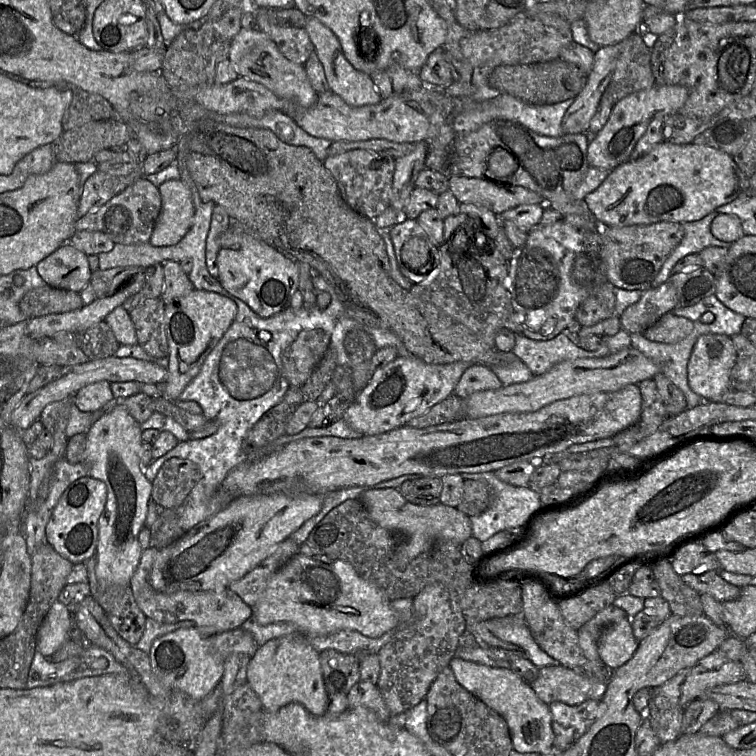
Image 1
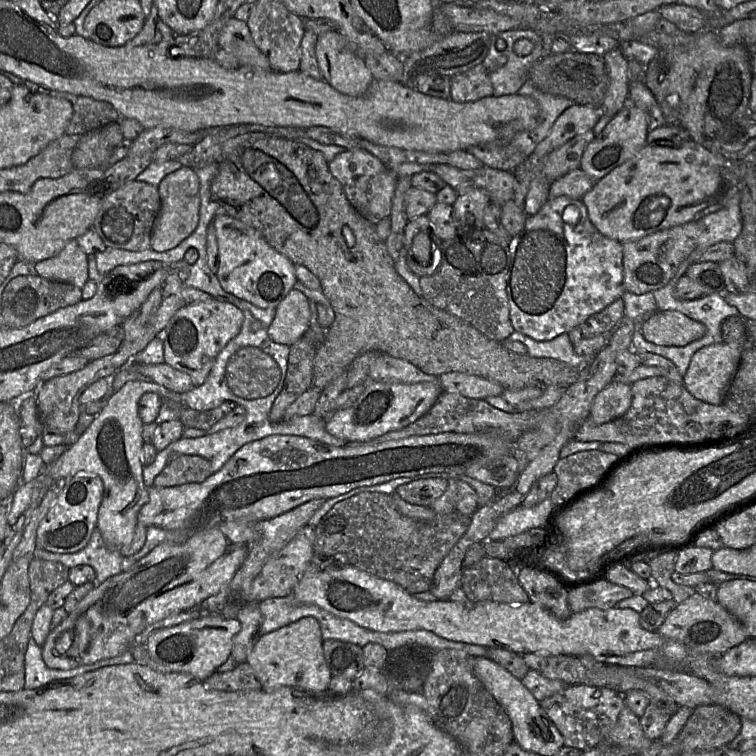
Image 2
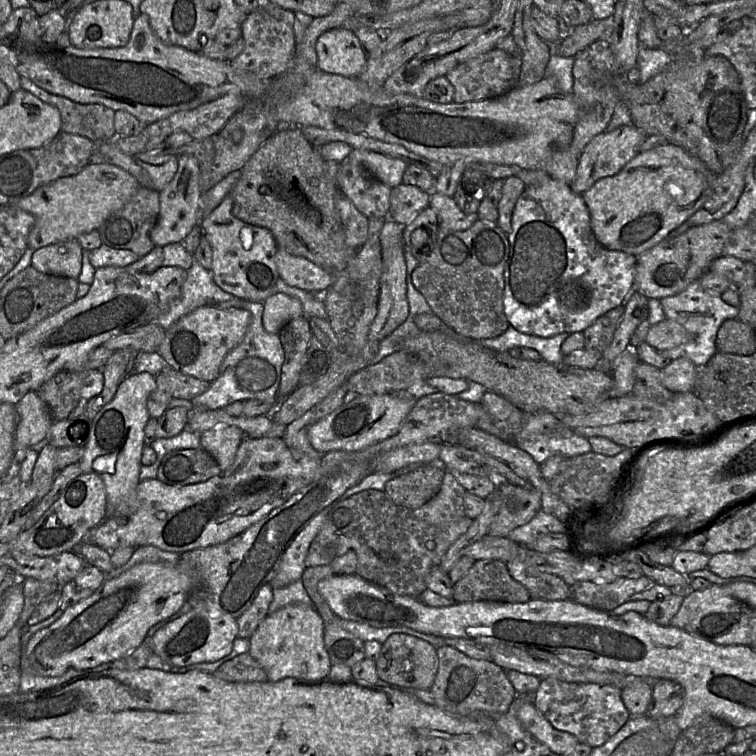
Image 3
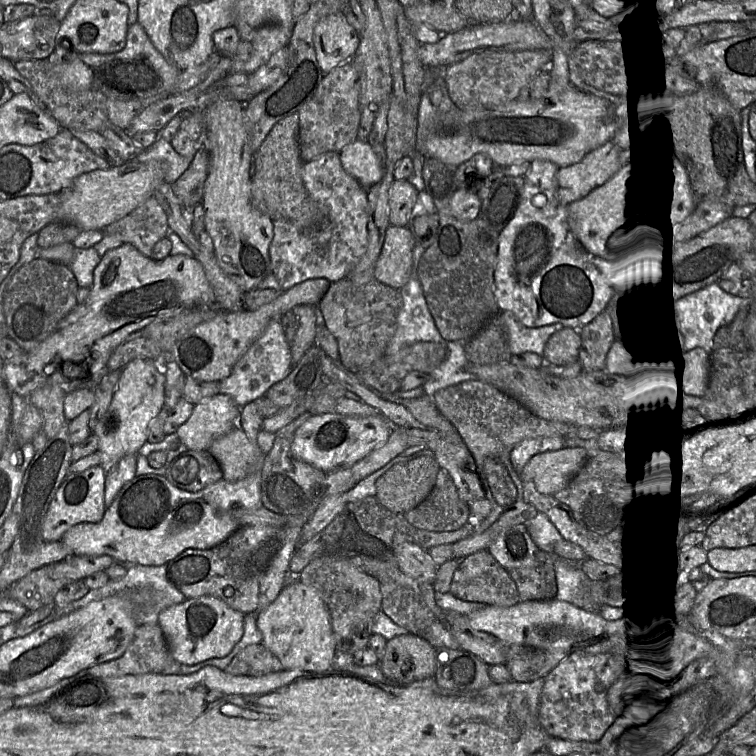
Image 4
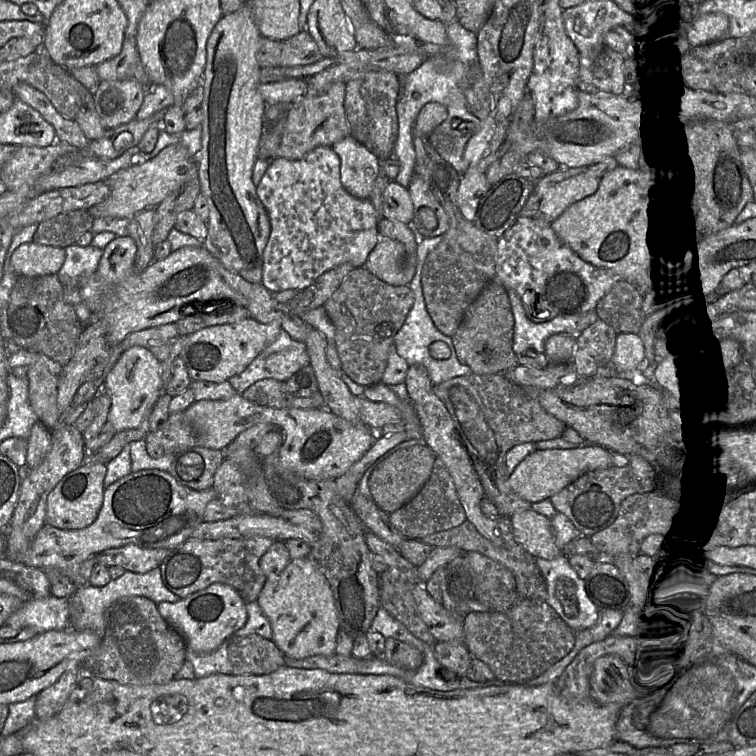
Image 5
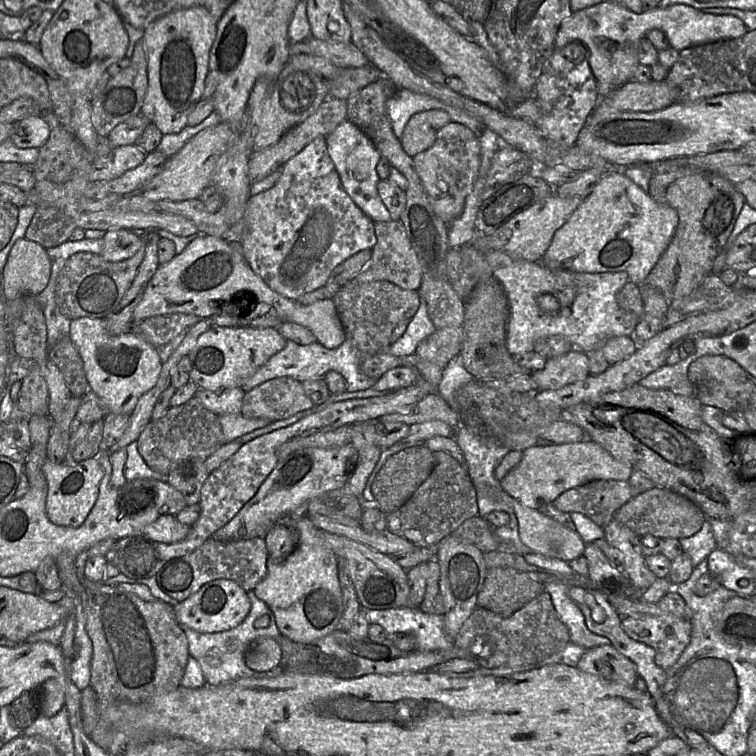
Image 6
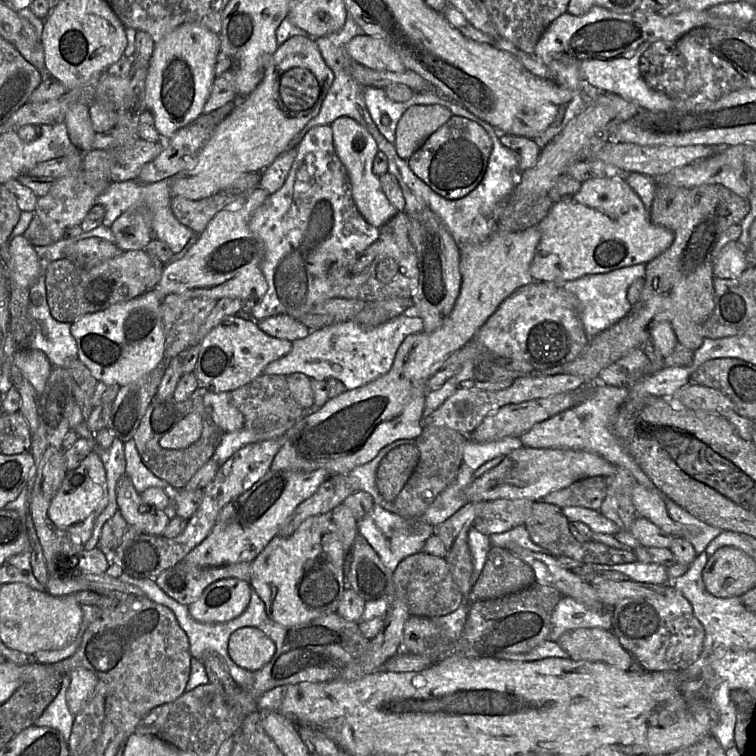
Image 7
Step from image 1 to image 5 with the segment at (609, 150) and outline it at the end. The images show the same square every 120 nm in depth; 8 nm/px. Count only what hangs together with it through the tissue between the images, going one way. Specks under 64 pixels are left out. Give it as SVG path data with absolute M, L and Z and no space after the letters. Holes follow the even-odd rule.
M559 168L544 175L535 182L535 187L521 208L520 217L531 217L552 223L570 205L593 195L600 184L600 178L589 175L585 168Z

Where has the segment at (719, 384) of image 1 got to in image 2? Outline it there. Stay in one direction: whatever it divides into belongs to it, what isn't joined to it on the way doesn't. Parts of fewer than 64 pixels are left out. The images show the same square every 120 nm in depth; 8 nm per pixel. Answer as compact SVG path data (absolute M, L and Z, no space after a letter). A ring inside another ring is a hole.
M723 342L699 349L682 376L682 384L698 400L721 405L739 366L742 349Z

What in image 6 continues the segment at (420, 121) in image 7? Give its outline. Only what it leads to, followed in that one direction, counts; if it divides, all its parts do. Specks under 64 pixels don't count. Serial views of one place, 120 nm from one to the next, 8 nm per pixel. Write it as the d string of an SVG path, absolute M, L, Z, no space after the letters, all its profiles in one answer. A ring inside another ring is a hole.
M440 109L415 113L407 122L399 139L403 150L413 158L428 149L434 143L439 129L449 121L449 114Z

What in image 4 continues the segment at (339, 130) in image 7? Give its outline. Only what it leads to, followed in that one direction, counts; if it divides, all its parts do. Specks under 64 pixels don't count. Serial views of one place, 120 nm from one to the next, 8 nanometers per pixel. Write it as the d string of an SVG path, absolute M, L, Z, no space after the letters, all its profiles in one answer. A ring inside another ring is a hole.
M354 140L344 146L339 155L344 170L362 187L369 188L381 180L379 158L368 141Z

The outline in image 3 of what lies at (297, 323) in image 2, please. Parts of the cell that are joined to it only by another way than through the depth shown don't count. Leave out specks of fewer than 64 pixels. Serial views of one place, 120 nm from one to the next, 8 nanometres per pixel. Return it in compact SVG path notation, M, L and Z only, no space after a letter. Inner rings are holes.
M281 292L269 296L263 305L263 327L268 333L279 334L287 322L304 315L300 300Z

